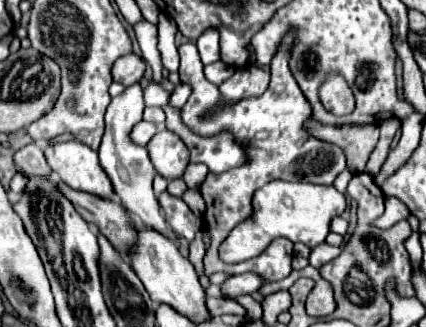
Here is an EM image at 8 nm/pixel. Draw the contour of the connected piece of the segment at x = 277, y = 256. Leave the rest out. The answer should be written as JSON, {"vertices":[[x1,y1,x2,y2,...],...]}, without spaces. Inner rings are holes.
{"vertices":[[286,36,282,40,282,46,278,48,278,54,274,56,270,64,272,80,268,90,262,96,244,98,232,104,222,104,222,96,218,92,218,86,206,80,202,72,202,62,198,58,198,50,192,42,178,48,180,52,180,78,182,82,192,86,192,96,188,98,186,106,182,108,182,120,186,126,196,130,196,134,210,136,218,134,220,130,232,130,232,134,238,138,240,144,244,144,248,154,248,164,242,168,234,168,222,174,208,174,206,182,202,184,200,192,208,204,204,222,212,234,212,246,208,248,204,256,204,268,206,274,214,272,228,272,228,274,244,274,244,272,256,272,266,282,282,280,290,274,290,262,294,256,290,242,278,242,270,244,260,256,252,260,244,260,238,264,226,264,218,256,220,244,228,238,232,228,246,218,252,216,252,194,264,186,270,180,298,180,298,182,312,182,312,184,332,184,336,176,346,168,346,156,340,146,334,146,330,142,322,142,314,138,306,130,306,122,312,120,312,106,298,88,296,80,292,78,292,72,288,68,288,54,292,40],[202,112,214,112,212,116,204,118]]}

